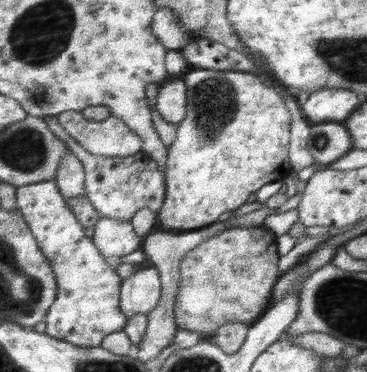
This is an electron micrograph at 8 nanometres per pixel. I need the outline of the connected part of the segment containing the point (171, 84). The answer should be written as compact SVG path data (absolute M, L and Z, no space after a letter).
M183 76L167 78L158 85L156 109L167 122L177 126L187 113L187 87Z

